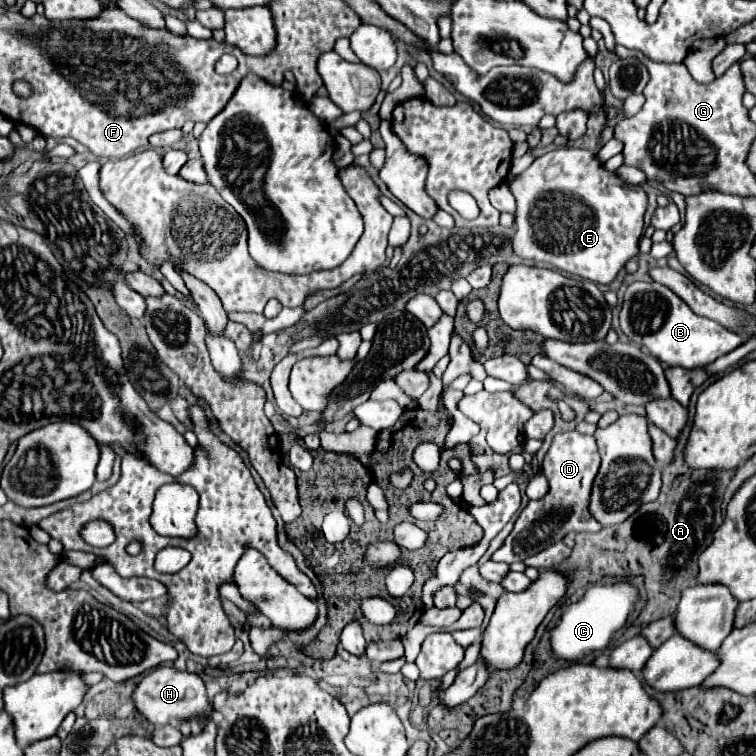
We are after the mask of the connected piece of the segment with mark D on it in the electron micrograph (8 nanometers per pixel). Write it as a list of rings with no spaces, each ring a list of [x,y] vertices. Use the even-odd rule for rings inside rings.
[[[576,430],[556,434],[542,462],[542,470],[550,482],[550,492],[542,500],[528,502],[528,506],[520,512],[514,530],[490,560],[506,564],[522,562],[528,556],[542,552],[546,546],[562,540],[570,532],[600,532],[602,526],[590,516],[590,512],[586,512],[586,504],[590,500],[590,482],[594,482],[598,466],[600,454],[594,436],[584,436]]]

